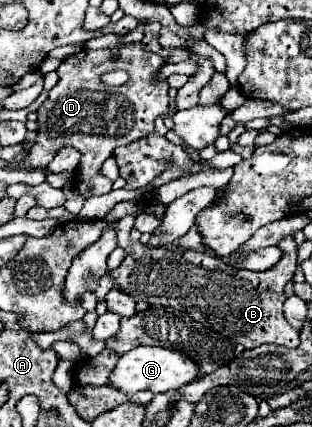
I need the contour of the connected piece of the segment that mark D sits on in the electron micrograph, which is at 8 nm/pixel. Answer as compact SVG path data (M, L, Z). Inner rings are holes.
M128 43L128 47L120 47L118 59L114 59L110 49L82 49L74 55L70 55L68 59L64 59L62 65L58 67L60 79L58 79L56 87L50 89L46 101L38 109L40 131L38 131L36 143L32 145L30 153L22 159L22 165L46 167L52 161L52 155L56 155L56 151L60 151L64 147L74 147L82 153L80 167L76 172L76 181L79 184L75 184L75 187L78 192L82 193L84 197L90 197L90 195L104 195L104 193L112 191L112 181L98 173L102 163L112 155L112 151L118 145L128 145L136 139L142 139L148 133L152 133L154 131L154 119L168 111L168 105L170 105L168 89L170 89L170 85L158 77L164 63L166 61L158 53L142 49L140 43ZM120 69L127 71L130 74L130 79L122 87L104 87L100 77L104 73Z

